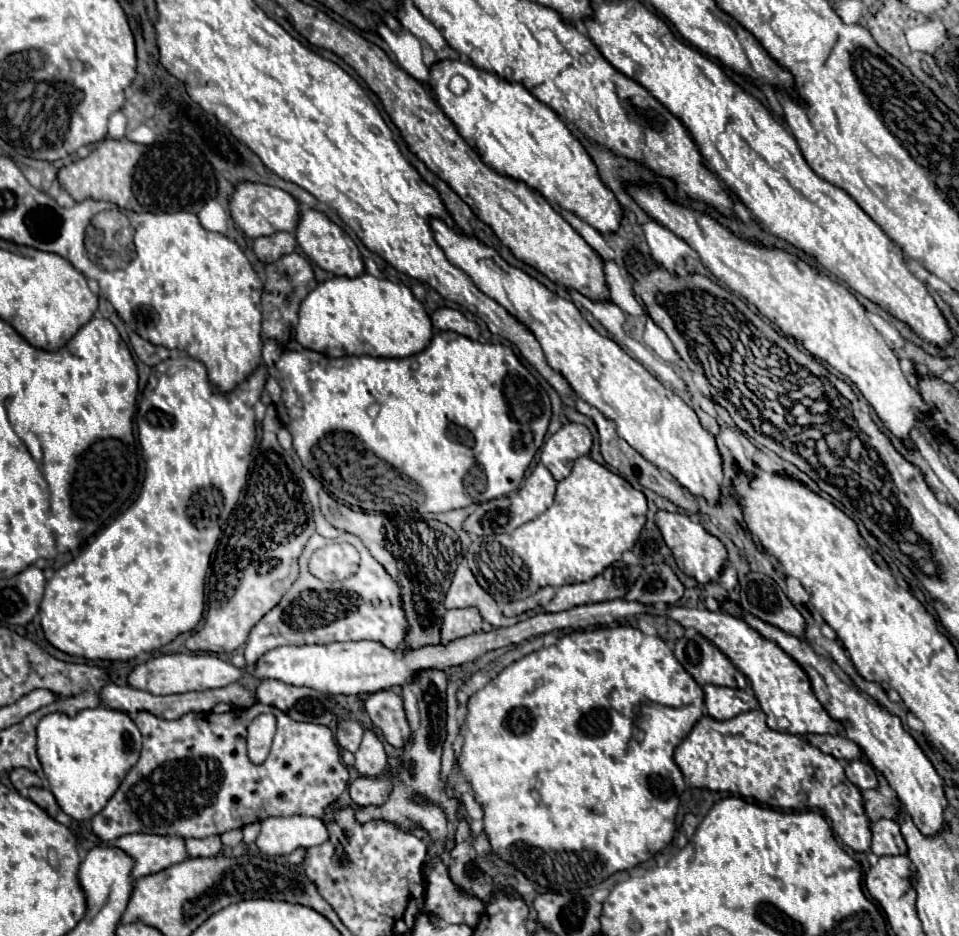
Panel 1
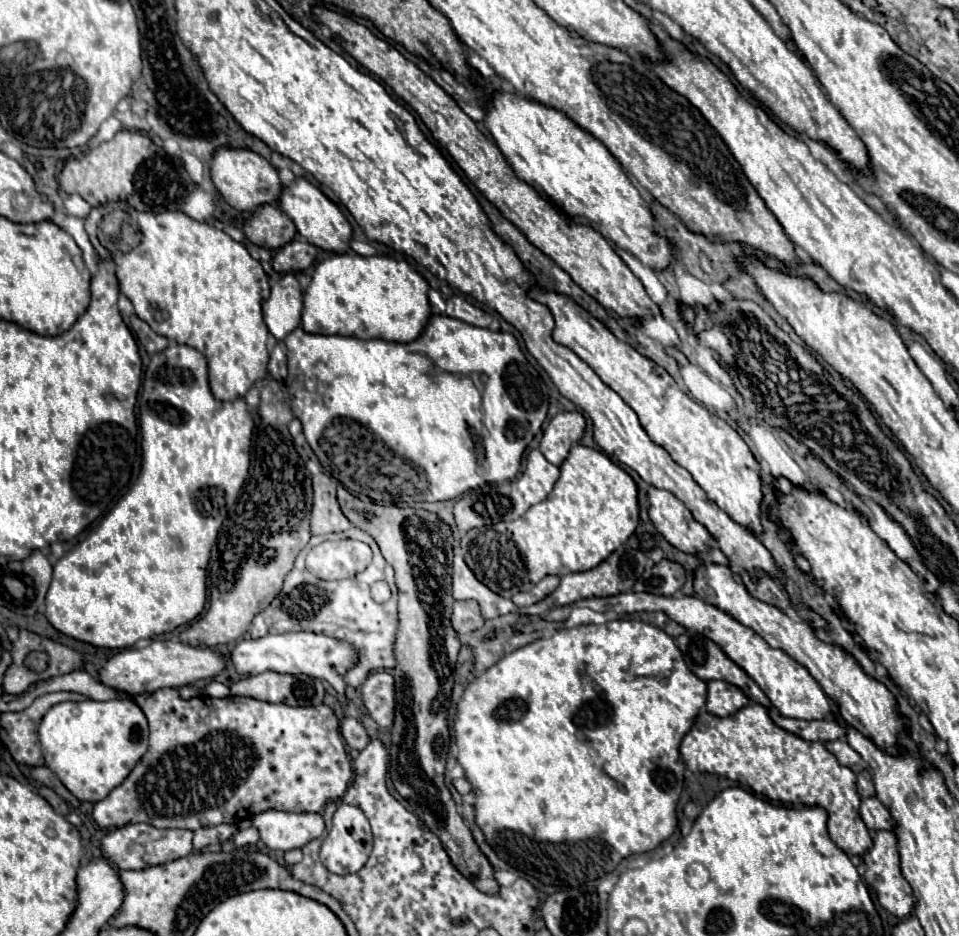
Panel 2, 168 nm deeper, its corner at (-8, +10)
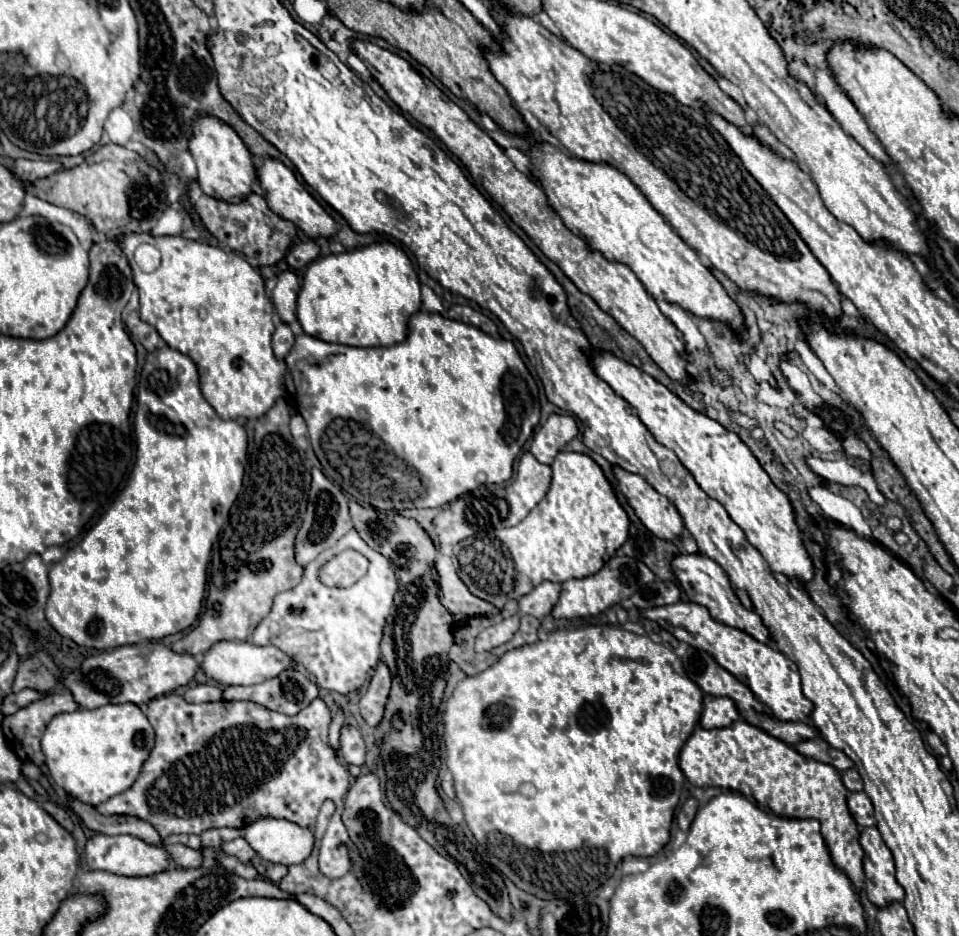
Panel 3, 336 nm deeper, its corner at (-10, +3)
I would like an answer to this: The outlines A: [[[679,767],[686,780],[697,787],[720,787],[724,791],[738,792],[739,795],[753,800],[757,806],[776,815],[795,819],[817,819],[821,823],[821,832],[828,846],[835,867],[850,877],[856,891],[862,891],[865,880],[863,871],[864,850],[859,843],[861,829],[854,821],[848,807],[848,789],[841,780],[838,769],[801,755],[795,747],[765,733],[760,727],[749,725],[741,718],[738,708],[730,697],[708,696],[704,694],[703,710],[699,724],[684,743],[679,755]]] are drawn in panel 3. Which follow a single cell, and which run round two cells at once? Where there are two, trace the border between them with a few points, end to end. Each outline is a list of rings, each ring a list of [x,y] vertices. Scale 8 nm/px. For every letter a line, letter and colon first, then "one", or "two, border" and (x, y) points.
A: two, border (740, 718), (727, 726), (718, 728), (706, 728), (698, 725)

